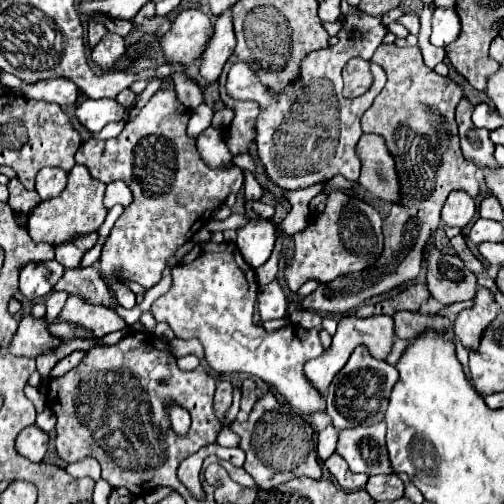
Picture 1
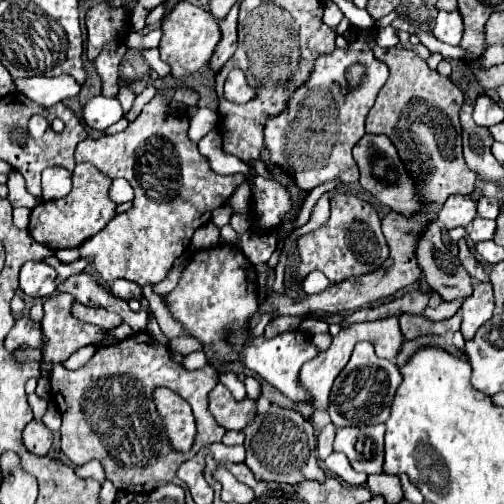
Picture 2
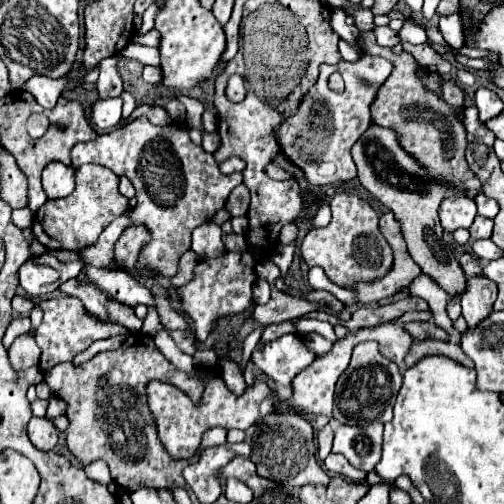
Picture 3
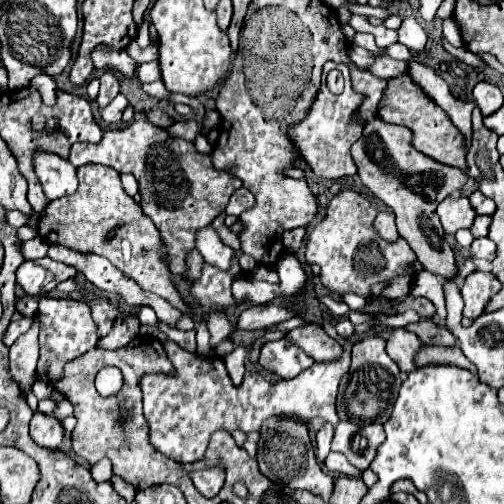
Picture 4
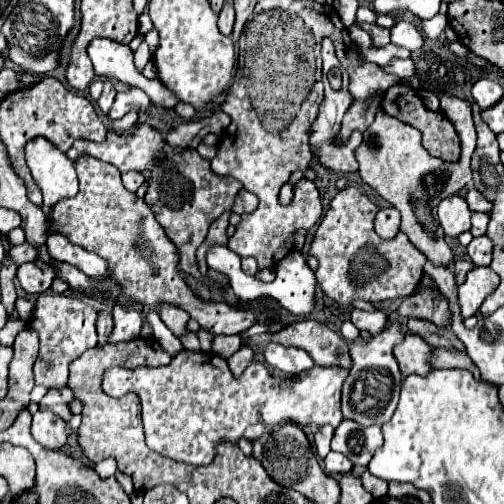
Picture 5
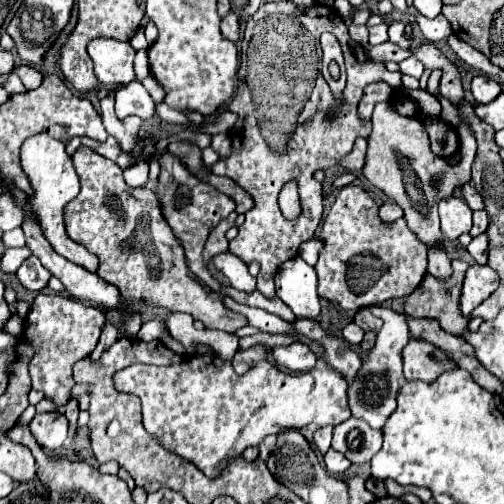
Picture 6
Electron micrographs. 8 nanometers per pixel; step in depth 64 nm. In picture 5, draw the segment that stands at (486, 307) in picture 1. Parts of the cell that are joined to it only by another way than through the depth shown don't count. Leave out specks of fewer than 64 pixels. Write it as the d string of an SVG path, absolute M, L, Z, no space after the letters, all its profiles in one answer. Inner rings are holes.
M474 266L468 274L464 284L458 288L458 304L462 310L462 318L470 318L478 312L480 304L486 300L488 294L494 292L494 288L500 284L496 272L490 268Z

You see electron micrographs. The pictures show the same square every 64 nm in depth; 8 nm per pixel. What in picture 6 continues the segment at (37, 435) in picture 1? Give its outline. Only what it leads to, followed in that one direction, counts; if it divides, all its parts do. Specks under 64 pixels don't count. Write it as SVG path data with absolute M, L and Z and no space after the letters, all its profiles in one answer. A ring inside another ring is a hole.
M58 410L36 414L30 422L30 430L44 450L56 450L66 442L68 420Z

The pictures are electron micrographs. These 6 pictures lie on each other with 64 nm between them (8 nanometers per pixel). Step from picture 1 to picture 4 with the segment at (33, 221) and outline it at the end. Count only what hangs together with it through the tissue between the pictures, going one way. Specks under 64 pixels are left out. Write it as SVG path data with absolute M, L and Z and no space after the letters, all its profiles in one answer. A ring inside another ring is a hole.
M84 164L78 168L78 182L80 186L72 196L48 202L40 216L40 238L50 244L64 244L78 252L106 256L142 290L158 294L174 308L190 314L192 308L184 302L182 294L172 282L172 272L162 252L164 242L160 238L160 232L142 212L142 206L124 192L120 174L104 164ZM112 230L114 236L110 236Z

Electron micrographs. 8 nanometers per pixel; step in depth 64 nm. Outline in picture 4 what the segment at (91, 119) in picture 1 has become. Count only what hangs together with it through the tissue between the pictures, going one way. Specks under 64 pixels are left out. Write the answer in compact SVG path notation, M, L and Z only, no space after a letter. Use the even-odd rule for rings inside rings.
M118 94L104 110L100 110L102 120L104 120L106 124L116 124L116 122L120 122L122 112L128 108L128 104L130 104L130 100L128 100L124 94Z

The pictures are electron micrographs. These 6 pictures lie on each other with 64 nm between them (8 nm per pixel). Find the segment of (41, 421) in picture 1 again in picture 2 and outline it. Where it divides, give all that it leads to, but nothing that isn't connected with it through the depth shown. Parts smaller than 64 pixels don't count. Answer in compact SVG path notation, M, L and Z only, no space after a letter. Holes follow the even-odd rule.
M48 410L42 418L42 422L52 430L52 432L58 432L60 426L62 426L62 416L56 412L56 410Z

